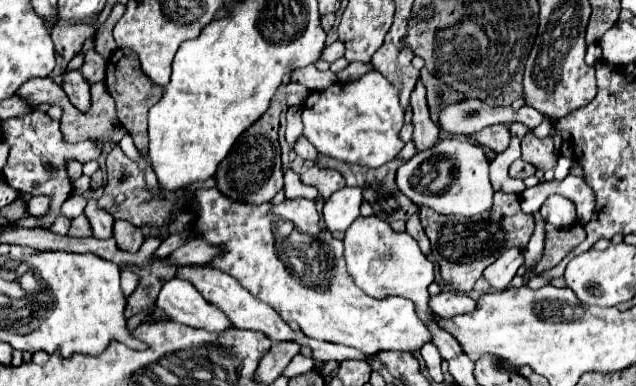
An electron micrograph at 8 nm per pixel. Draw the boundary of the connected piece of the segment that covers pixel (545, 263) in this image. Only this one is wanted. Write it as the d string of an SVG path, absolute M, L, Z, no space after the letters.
M553 226L547 228L545 232L545 250L541 260L535 264L535 276L547 272L549 268L553 268L555 264L559 264L563 260L563 256L577 246L579 242L585 240L585 228L583 226L573 226L573 228L563 228L561 232Z

